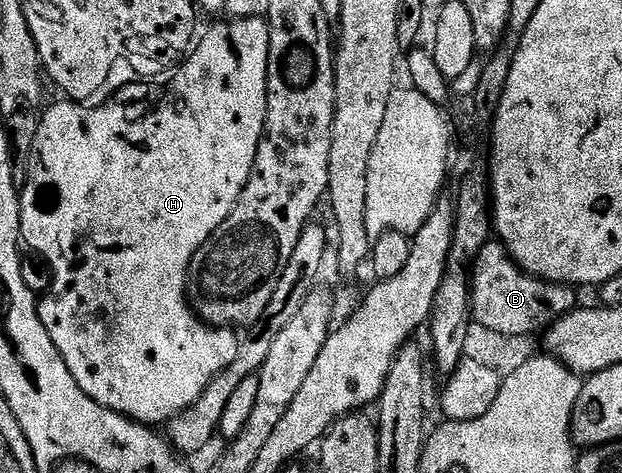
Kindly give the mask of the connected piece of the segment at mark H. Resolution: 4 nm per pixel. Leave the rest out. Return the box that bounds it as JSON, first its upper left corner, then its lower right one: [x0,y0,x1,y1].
[20,18,270,425]

